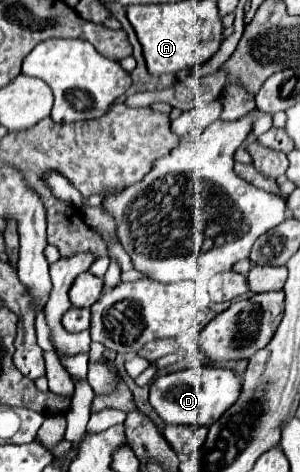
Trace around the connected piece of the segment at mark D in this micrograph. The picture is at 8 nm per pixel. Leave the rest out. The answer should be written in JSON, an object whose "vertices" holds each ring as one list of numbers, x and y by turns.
{"vertices":[[186,369,158,377,150,385,150,405,166,425,204,425,210,427,220,415,234,405,240,395,240,379,226,369]]}

